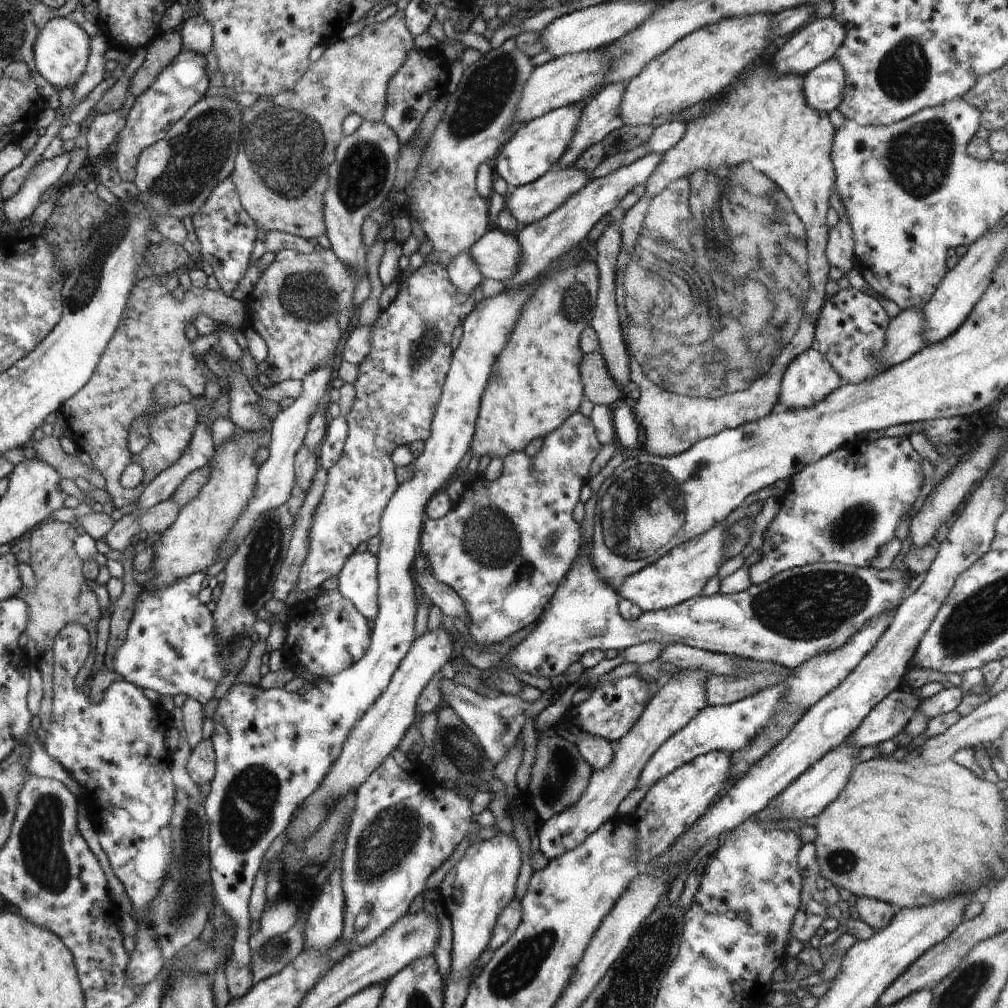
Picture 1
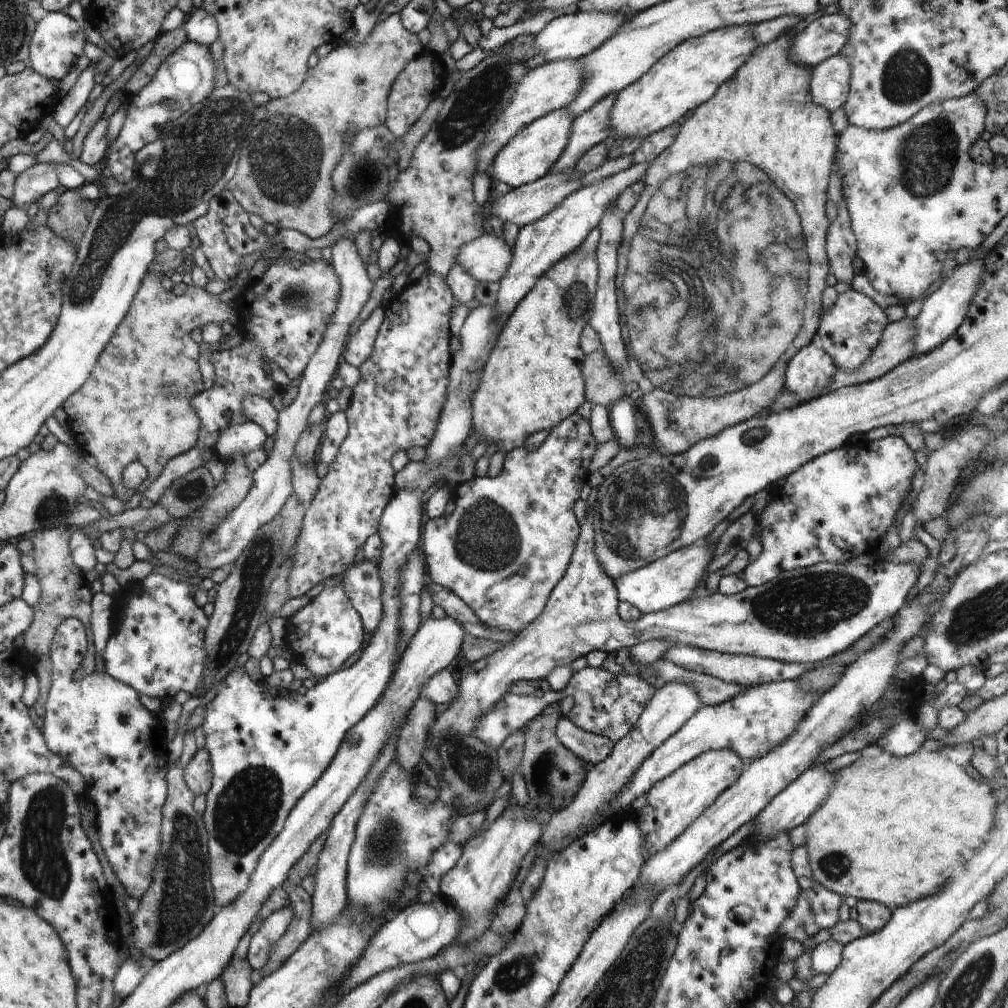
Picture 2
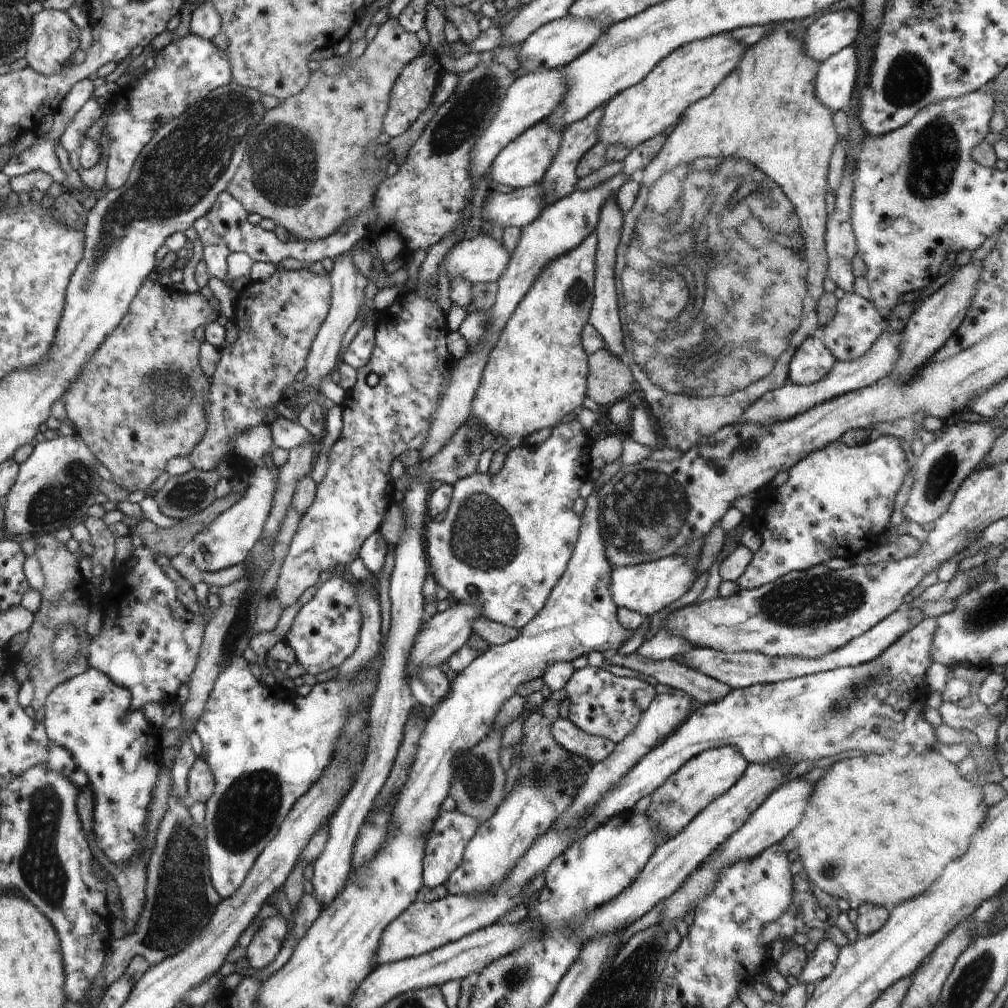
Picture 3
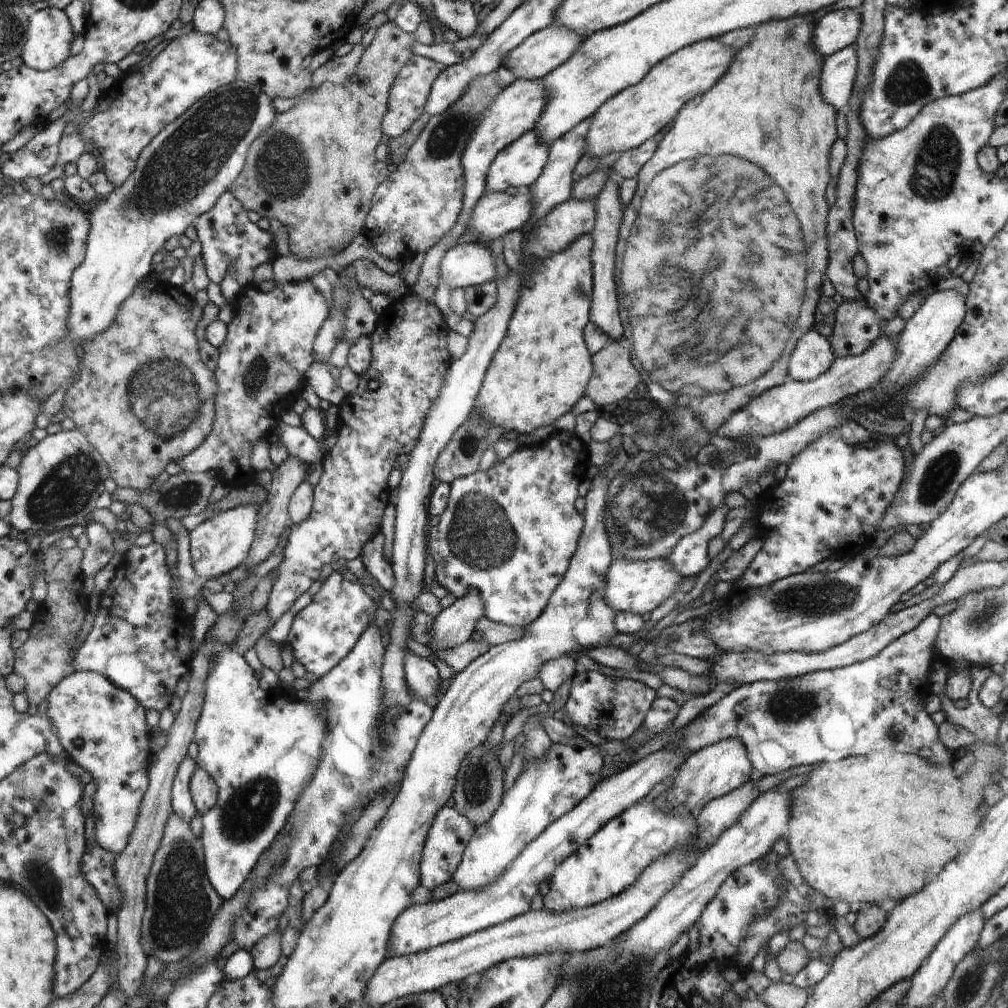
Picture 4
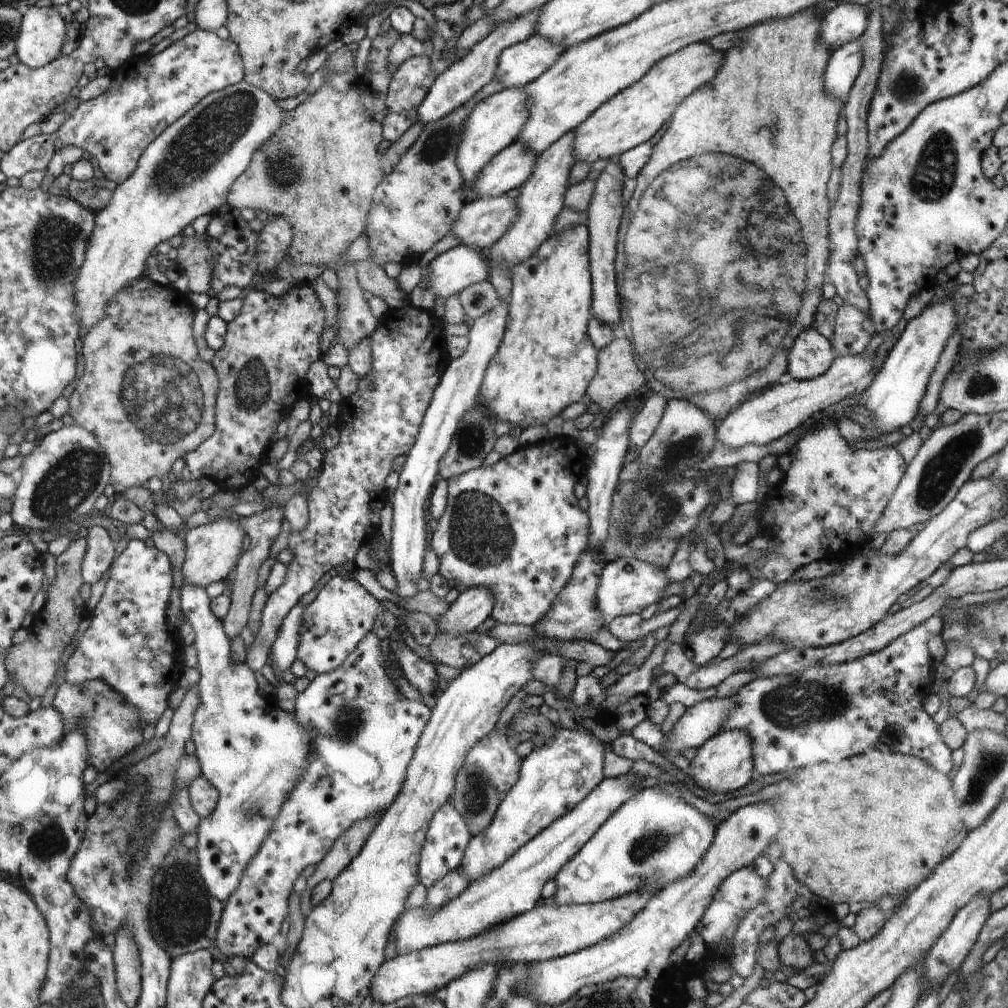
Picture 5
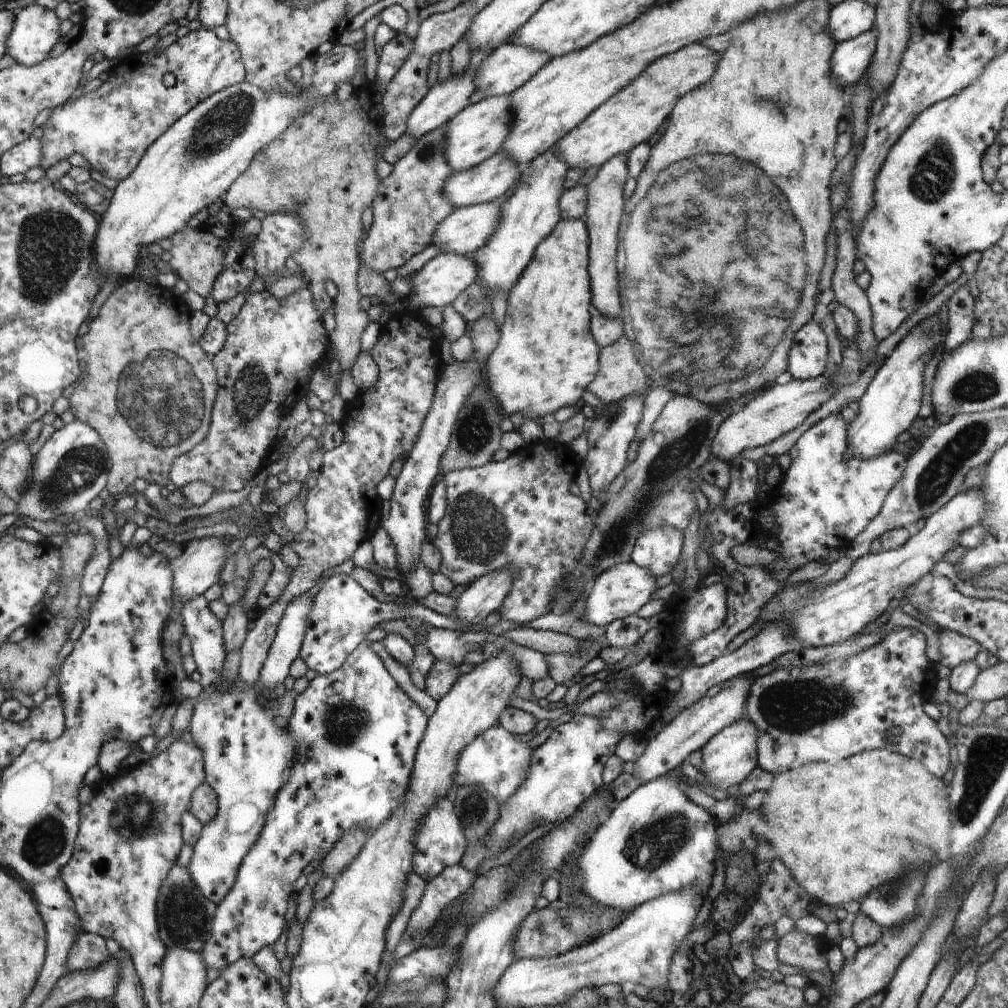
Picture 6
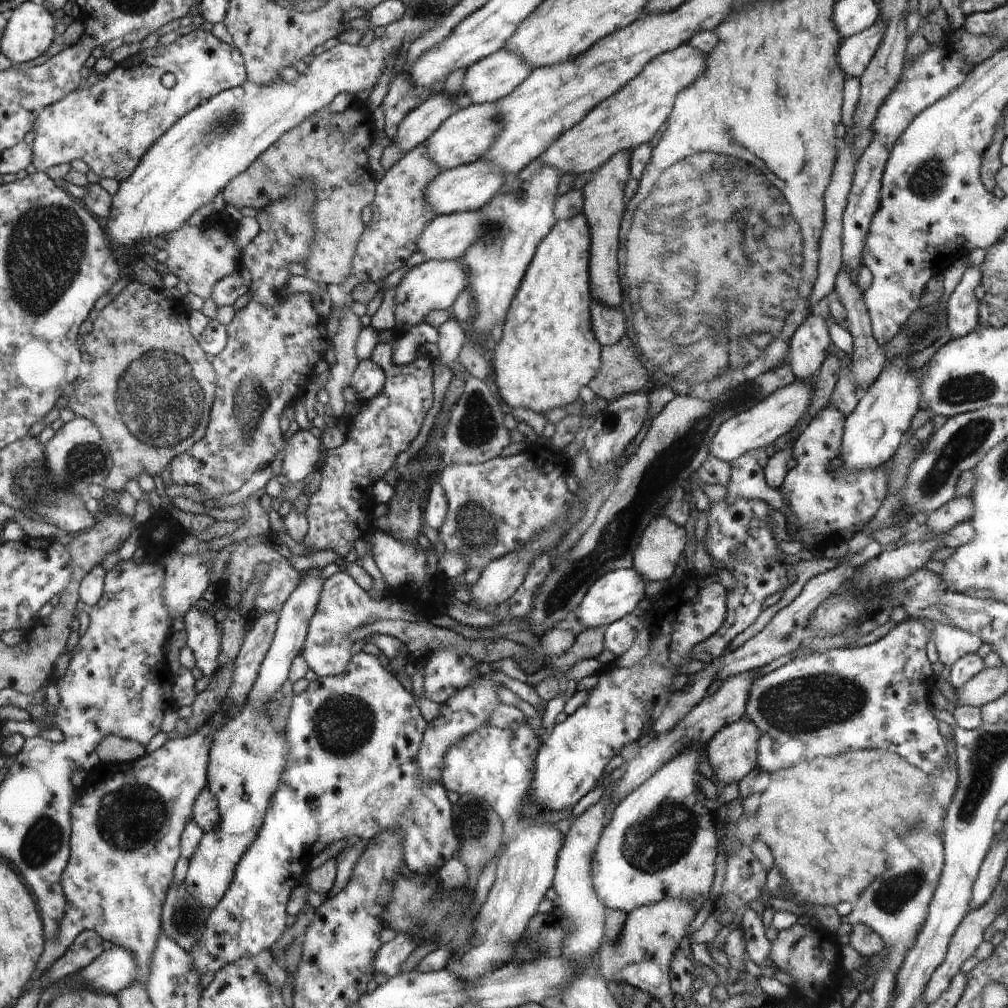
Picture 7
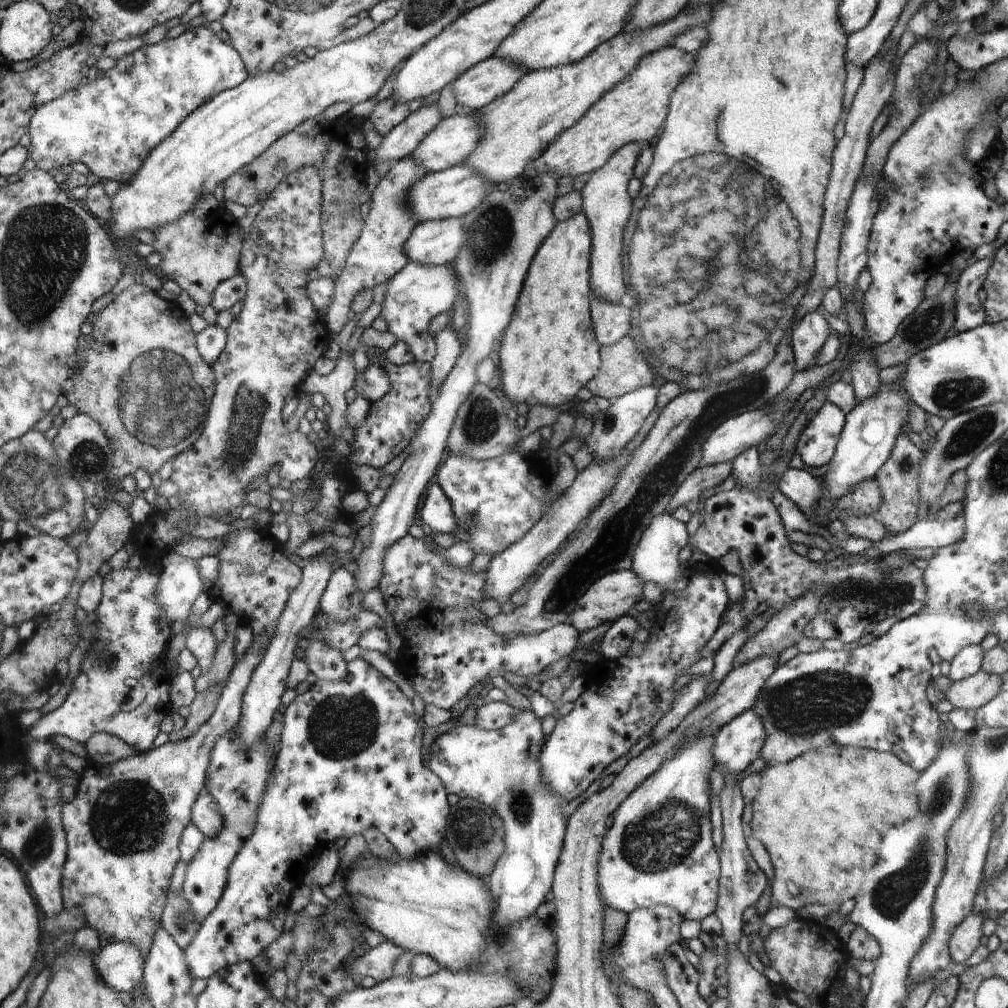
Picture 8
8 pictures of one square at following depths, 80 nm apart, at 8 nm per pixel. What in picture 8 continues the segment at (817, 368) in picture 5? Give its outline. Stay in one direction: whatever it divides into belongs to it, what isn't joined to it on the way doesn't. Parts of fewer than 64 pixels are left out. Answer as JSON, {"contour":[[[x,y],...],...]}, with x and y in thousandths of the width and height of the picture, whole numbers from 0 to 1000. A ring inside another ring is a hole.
{"contour":[[[802,309],[792,323],[786,326],[784,340],[788,349],[789,366],[798,368],[808,363],[808,355],[814,350],[824,325],[815,310]]]}

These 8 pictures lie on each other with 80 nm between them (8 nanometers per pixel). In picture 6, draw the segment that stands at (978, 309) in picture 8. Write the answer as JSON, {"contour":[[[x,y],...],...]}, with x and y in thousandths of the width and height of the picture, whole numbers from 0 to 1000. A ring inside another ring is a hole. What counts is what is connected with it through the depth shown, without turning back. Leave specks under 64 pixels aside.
{"contour":[[[960,281],[952,285],[939,300],[941,323],[936,337],[938,350],[948,347],[965,335],[967,296],[960,288]]]}

